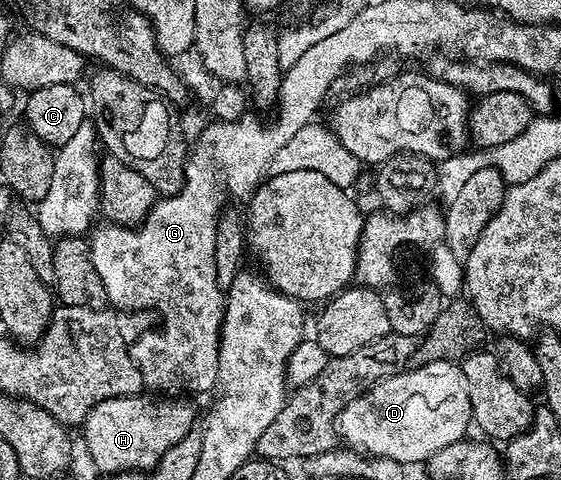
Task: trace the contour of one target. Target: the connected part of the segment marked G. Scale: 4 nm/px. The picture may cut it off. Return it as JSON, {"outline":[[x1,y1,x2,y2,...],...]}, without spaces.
{"outline":[[203,162,186,165,185,168,185,185,177,191,176,194,161,196,154,201,144,221,136,228,132,226,104,224,97,231,92,231,93,238,88,239,91,260,95,264,95,272,103,280,105,297,114,307,122,306,125,310,158,310,161,313,161,330,145,330,137,339,132,339,129,346,129,355,132,356,133,362,139,368,141,381,146,387,154,386,157,390,190,390,193,394,201,394,204,390,214,389,215,383,219,378,217,369,217,347,221,344,221,320,223,317,223,290,217,284,216,264,215,264,215,236,216,226,219,215,217,208,217,194,213,191,213,172]]}

